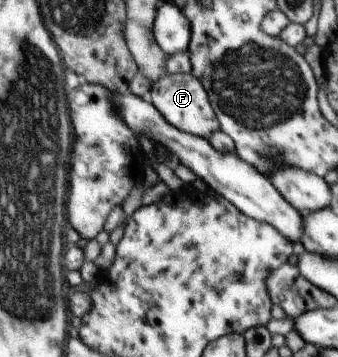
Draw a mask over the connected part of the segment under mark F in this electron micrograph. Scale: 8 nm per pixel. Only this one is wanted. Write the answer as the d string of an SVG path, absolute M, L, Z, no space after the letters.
M165 74L159 77L153 85L150 85L149 98L147 101L159 111L159 115L173 125L175 129L208 139L215 132L219 131L219 125L207 99L207 93L203 89L203 85L193 74Z

